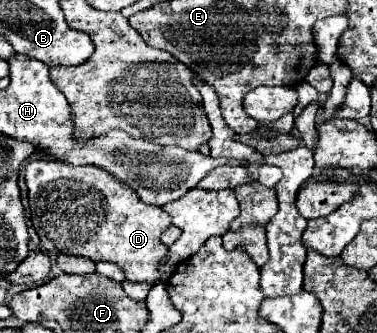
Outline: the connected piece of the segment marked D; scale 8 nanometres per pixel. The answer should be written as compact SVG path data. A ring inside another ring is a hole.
M30 161L26 165L26 187L30 197L32 225L40 237L40 245L48 253L66 253L80 255L92 261L110 261L116 263L128 281L162 281L162 265L168 253L168 247L162 245L160 235L172 225L170 215L162 207L146 205L134 189L128 189L126 183L114 179L106 169L98 165L62 165L60 161Z

